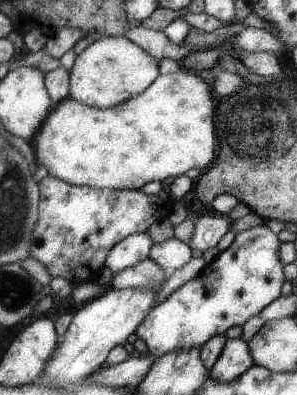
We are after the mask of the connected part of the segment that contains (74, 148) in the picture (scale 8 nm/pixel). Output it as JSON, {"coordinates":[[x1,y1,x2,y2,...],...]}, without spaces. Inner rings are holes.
{"coordinates":[[182,68,159,75,145,92,109,108,92,107,70,96,53,106,46,122,31,140,35,160,47,168,49,176,73,186,95,189,141,189,148,182,163,182,198,168,207,169,215,160,215,126,213,126,211,88,201,82,199,73,187,74]]}

